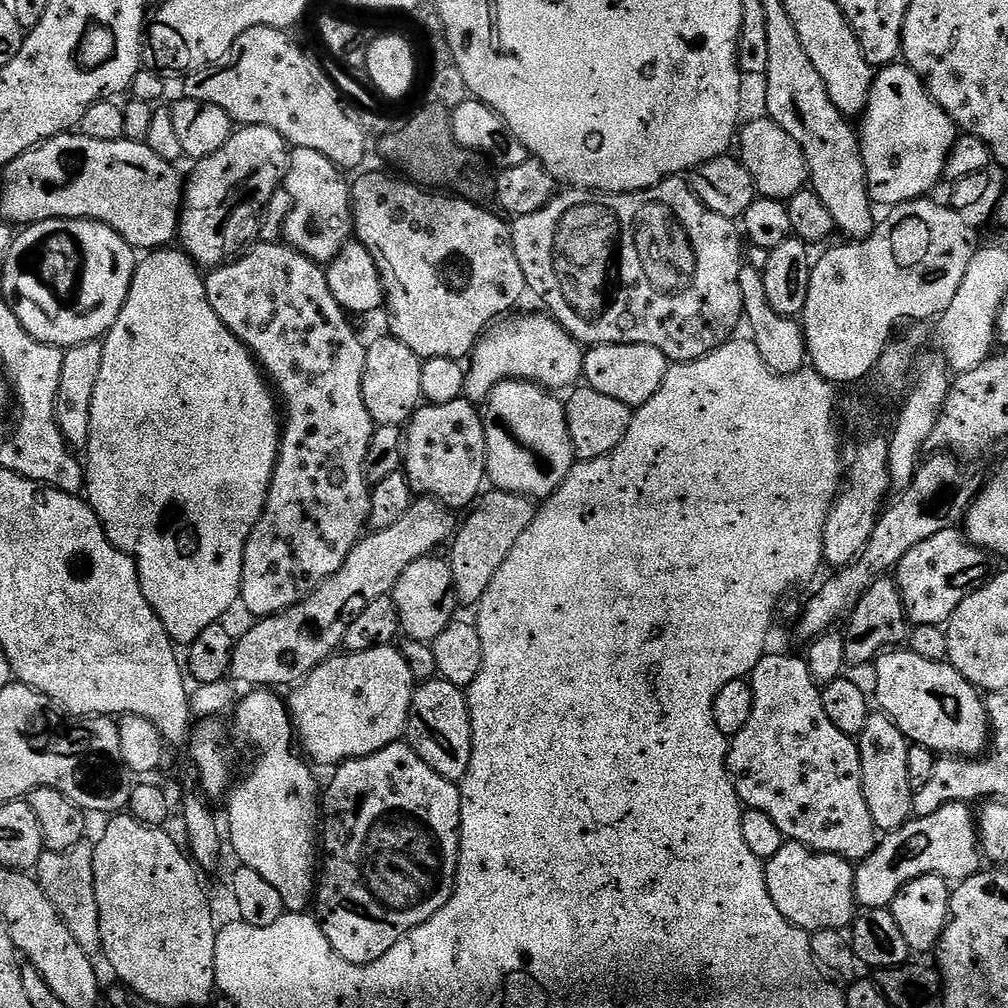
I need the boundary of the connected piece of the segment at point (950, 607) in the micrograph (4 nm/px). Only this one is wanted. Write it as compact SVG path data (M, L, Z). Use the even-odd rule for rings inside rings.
M959 527L941 530L926 538L926 542L918 542L894 569L900 601L904 603L909 621L912 624L947 625L963 600L993 575L992 563L993 557L977 544L971 544Z

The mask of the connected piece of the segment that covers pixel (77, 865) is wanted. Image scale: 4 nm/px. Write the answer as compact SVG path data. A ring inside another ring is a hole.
M91 839L78 842L78 846L70 846L70 850L45 852L36 863L34 875L39 880L46 898L54 902L60 917L66 922L70 934L78 941L78 946L89 954L101 951L100 947L100 915L98 914L98 898L94 890L94 854L95 843Z

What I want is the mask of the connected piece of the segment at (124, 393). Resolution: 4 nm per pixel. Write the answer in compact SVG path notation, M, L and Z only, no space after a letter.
M173 250L149 251L147 255L145 255L148 257L146 257L145 260L143 257L143 259L137 263L136 273L132 279L128 297L122 306L122 314L118 314L114 326L108 331L107 336L103 337L104 353L102 354L102 370L98 372L98 386L94 392L94 402L90 406L90 438L88 439L88 447L86 449L86 455L88 455L88 460L86 456L86 502L96 512L96 517L100 520L105 534L110 538L110 542L116 547L117 552L125 552L127 556L132 557L132 559L136 561L136 569L140 575L142 594L146 594L146 602L150 602L154 614L158 614L158 618L162 622L166 634L172 639L173 644L177 646L187 646L194 642L194 638L198 638L198 634L202 634L202 630L206 630L206 626L221 623L221 621L225 619L223 616L231 610L232 603L235 605L237 601L239 601L246 542L250 538L250 534L254 530L254 526L266 506L266 498L268 497L270 482L272 481L274 466L278 458L278 450L280 449L282 416L278 411L277 397L274 395L265 373L262 371L260 365L257 364L256 357L249 352L248 348L239 338L232 335L232 331L224 325L222 318L214 312L214 306L210 306L210 302L206 298L205 277L202 275L201 269L198 267L196 261L183 250L177 250L177 252L172 251Z

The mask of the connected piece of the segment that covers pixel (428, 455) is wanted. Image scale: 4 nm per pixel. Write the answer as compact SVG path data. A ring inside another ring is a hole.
M467 398L441 404L421 403L406 425L402 471L417 497L439 500L449 510L471 509L488 474L481 409Z

